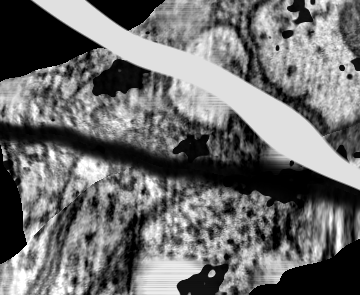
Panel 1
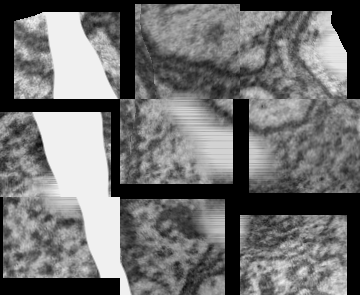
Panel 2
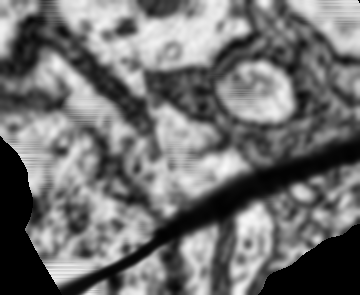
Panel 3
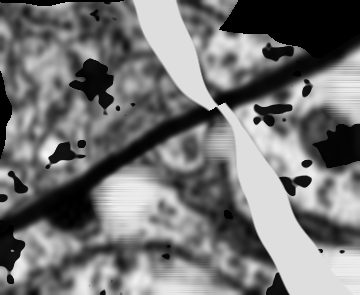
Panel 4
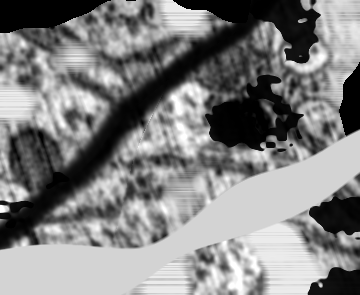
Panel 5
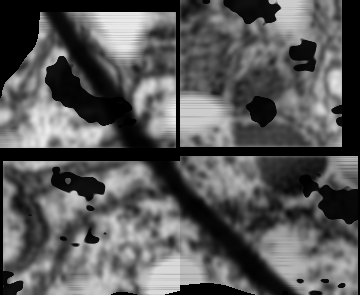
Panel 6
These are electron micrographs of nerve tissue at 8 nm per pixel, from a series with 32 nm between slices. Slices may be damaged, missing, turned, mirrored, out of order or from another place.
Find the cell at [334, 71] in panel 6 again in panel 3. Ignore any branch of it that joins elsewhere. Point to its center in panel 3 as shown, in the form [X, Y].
[299, 191]

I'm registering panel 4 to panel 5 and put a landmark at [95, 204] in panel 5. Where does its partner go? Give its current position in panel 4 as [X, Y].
[192, 248]

